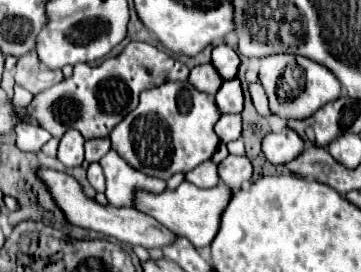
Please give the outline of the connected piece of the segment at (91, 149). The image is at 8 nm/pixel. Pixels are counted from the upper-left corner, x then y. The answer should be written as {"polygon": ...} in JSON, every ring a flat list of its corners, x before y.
{"polygon":[[109,137,106,139,94,139,94,141,86,141,86,161,94,163,100,161,108,149,111,149,111,141]]}

